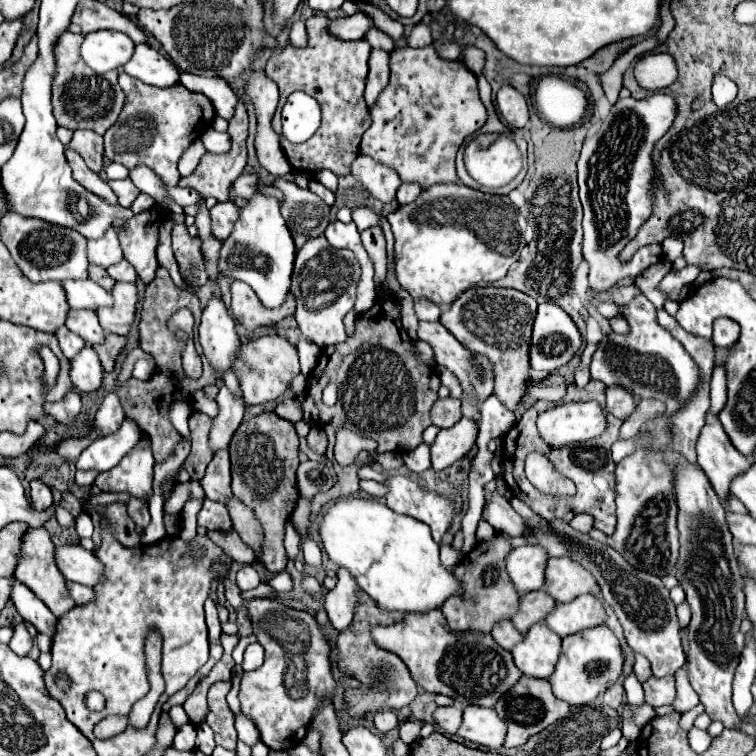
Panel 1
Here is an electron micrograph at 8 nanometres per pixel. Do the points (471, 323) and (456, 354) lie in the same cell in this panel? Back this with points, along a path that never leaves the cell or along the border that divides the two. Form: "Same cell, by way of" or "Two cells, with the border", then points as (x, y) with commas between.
Two cells, with the border (439, 320), (466, 349), (475, 354), (485, 355), (490, 360), (495, 372), (493, 394)

